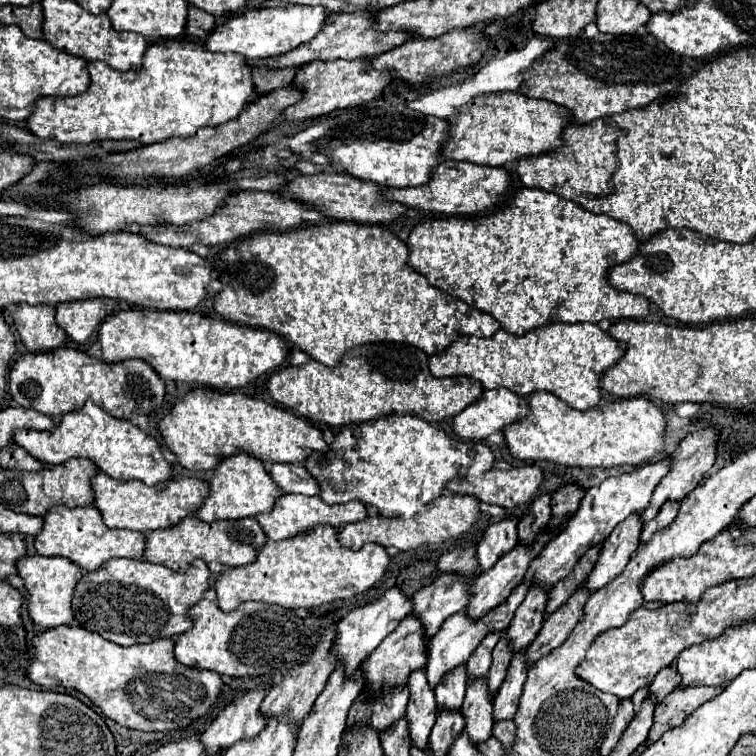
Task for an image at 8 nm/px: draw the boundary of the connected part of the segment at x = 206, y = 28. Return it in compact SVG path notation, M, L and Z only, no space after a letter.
M190 6L188 10L188 24L186 24L186 32L200 38L200 40L206 40L210 36L210 32L214 30L216 26L216 18L206 14L204 10L198 10L194 6Z

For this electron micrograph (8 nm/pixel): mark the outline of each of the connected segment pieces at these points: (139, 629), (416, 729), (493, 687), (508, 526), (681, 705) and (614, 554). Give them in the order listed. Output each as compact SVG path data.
M114 558L96 572L84 574L74 596L74 612L80 626L98 632L110 642L132 646L158 638L176 638L190 630L190 606L210 588L212 572L204 560L194 560L186 572L158 566L148 560Z
M424 668L414 670L414 674L410 674L408 690L410 690L410 700L408 700L406 720L410 726L410 738L416 748L426 750L428 736L436 722L438 708L434 702L434 690L426 682Z
M504 632L502 638L498 640L496 648L494 648L492 666L490 666L490 674L488 674L488 690L490 690L492 696L496 696L500 684L506 680L506 672L508 672L510 660L512 660L512 652L510 652L510 648L508 648L506 632Z
M508 518L486 530L484 538L480 540L480 544L476 548L476 552L478 552L476 558L478 558L480 570L490 570L498 562L500 556L510 552L518 544L516 524L518 524L516 518Z
M688 686L682 690L670 692L654 712L654 726L646 738L648 744L654 744L668 728L676 728L684 724L684 720L692 714L692 710L698 708L698 704L704 704L706 700L712 700L724 690L724 686Z
M632 514L612 530L606 542L602 542L598 562L588 580L584 582L584 590L588 594L594 594L596 590L600 590L602 586L606 586L610 580L614 580L624 572L626 564L630 562L632 554L640 544L640 530L642 522L638 514Z

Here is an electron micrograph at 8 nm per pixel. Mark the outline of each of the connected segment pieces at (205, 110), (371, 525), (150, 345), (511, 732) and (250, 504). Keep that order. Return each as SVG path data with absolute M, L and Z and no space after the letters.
M164 40L148 46L142 70L118 72L106 62L90 62L90 88L74 98L42 98L36 102L28 128L40 138L54 138L66 144L90 144L94 140L138 140L142 144L162 142L174 136L192 136L202 126L218 126L238 114L258 96L252 68L240 54L210 52L206 46L192 46L188 40Z
M448 494L448 496L440 496L438 500L434 500L428 508L428 512L422 512L424 508L420 508L418 512L412 512L412 516L402 516L402 518L366 518L362 522L354 522L354 524L346 524L344 528L338 530L338 538L344 546L348 546L350 550L358 550L362 548L366 542L374 542L374 544L382 544L382 546L394 546L398 550L416 550L422 544L442 544L446 540L456 540L462 534L466 534L472 524L480 518L480 502L474 496L462 496L462 494Z
M118 312L104 320L98 330L98 338L104 352L102 358L106 362L142 358L160 374L162 380L200 384L222 392L242 388L288 360L288 346L278 334L210 318L198 312Z
M512 720L496 722L492 736L494 736L504 748L510 748L510 746L514 744L514 738L516 738L516 726L514 726L514 722L512 722Z
M248 454L230 456L218 464L214 478L210 480L210 496L196 512L196 516L200 516L200 520L204 522L214 522L214 520L240 520L258 514L268 514L274 508L276 498L282 494L284 492L280 492L278 486L274 486L274 480L270 478L270 472L262 464L262 460Z

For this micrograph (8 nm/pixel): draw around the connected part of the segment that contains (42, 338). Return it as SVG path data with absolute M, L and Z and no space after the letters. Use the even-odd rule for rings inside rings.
M18 304L14 324L30 352L48 352L66 344L66 334L56 326L56 308L50 304Z

